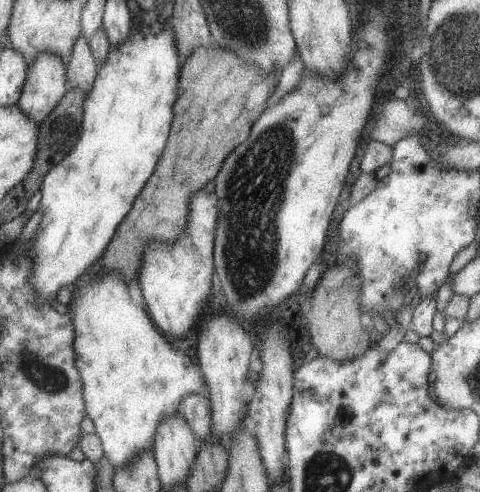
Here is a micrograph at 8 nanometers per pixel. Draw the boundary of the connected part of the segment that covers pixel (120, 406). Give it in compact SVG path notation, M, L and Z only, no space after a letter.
M90 265L90 267L80 275L80 279L85 282L85 285L82 285L83 290L78 290L76 296L72 297L72 299L67 298L65 300L65 303L68 306L66 315L70 317L70 323L72 323L72 327L74 327L74 339L72 341L74 363L78 370L80 381L82 382L85 413L93 423L94 431L98 436L98 439L101 441L104 457L108 459L108 463L110 463L110 465L114 467L114 470L116 470L120 469L120 467L124 467L126 463L130 463L130 461L132 461L134 457L138 457L142 451L150 451L150 449L152 449L152 439L155 435L156 427L158 427L164 419L172 417L176 411L179 411L182 397L184 397L186 393L195 393L198 390L198 387L203 385L204 379L202 379L202 373L198 363L195 365L190 359L188 359L188 357L186 357L186 355L184 355L184 353L180 353L180 350L172 347L171 343L166 341L168 338L158 331L158 327L154 325L147 311L135 305L130 300L126 281L120 277L118 271L96 273L96 271L92 271L92 265Z

